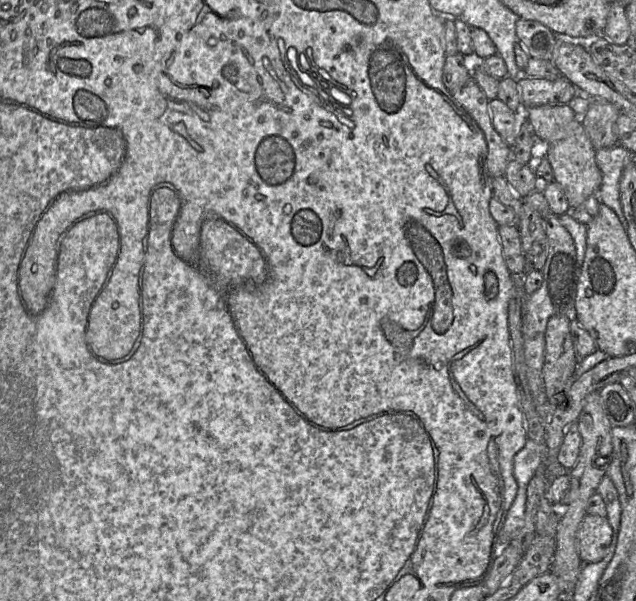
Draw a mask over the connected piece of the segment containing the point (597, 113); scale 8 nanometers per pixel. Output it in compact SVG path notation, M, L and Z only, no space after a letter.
M591 99L581 123L597 151L619 145L615 134L615 123L620 111L613 104L602 99Z

